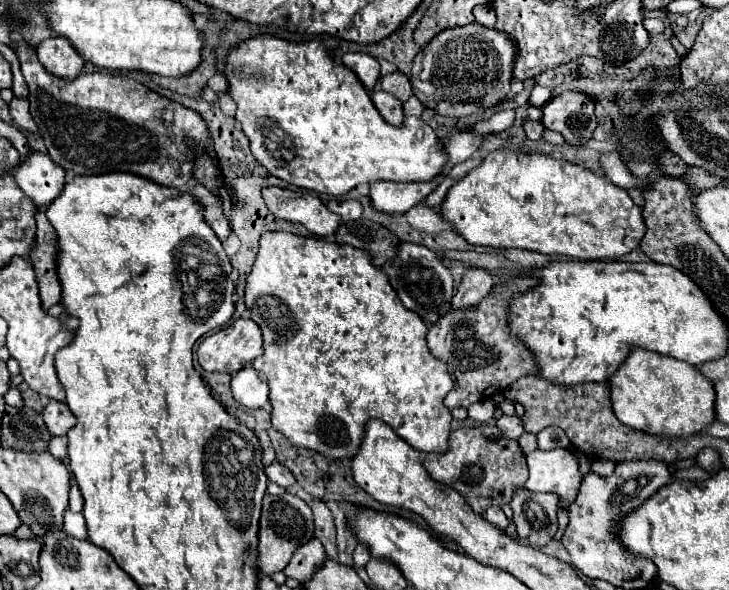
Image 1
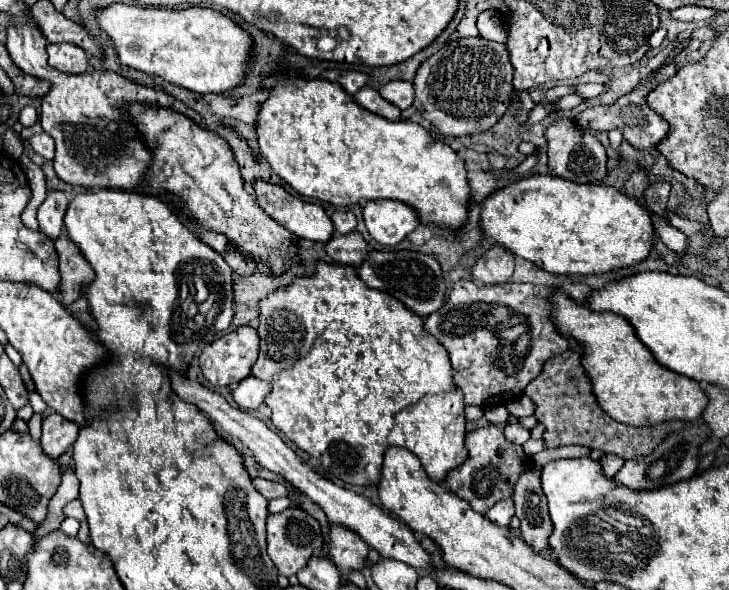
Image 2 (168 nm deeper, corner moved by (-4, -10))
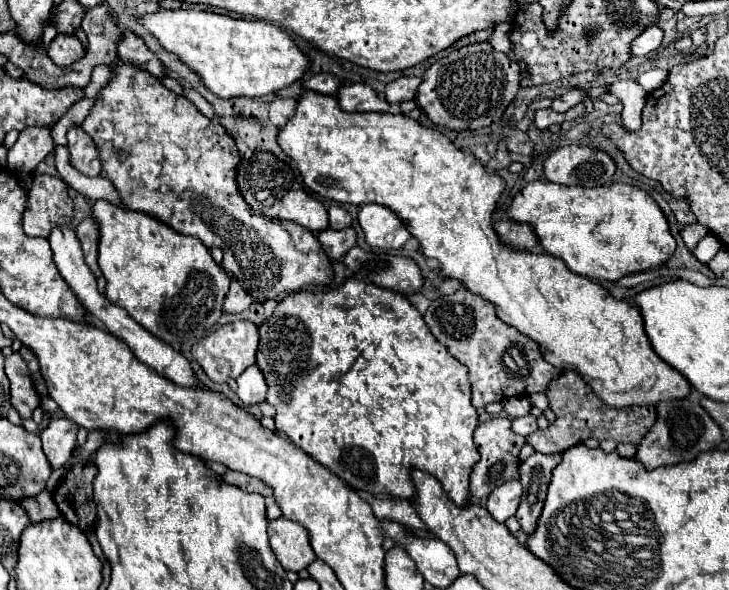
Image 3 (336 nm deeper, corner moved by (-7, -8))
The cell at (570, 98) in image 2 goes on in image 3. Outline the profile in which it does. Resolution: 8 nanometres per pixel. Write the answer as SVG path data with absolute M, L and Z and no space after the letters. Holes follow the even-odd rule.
M615 81L610 86L610 94L617 95L623 103L623 127L625 129L639 129L641 125L641 109L645 105L647 91L637 81Z

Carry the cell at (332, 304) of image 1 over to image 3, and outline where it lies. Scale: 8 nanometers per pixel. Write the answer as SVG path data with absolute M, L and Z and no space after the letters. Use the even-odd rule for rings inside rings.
M347 279L339 289L329 291L297 291L289 293L273 311L273 315L259 327L259 349L257 349L257 365L269 385L267 403L275 407L275 429L279 433L285 433L297 447L301 447L305 453L309 453L315 461L331 469L337 477L341 477L345 483L349 483L353 489L367 491L371 495L391 495L397 499L407 499L417 495L415 485L411 481L411 471L427 471L433 477L437 477L443 485L443 489L449 493L449 497L465 507L469 503L469 473L473 465L479 461L479 451L473 443L473 431L479 423L477 409L471 405L471 385L467 377L467 367L459 365L455 357L431 337L423 315L413 307L413 303L393 289L381 289L373 283L365 283L359 279Z

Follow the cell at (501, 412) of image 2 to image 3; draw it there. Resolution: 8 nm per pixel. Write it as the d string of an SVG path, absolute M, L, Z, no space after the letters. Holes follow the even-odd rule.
M513 397L513 399L503 401L503 405L505 405L505 415L509 415L511 419L521 417L521 415L527 415L531 411L529 397Z

